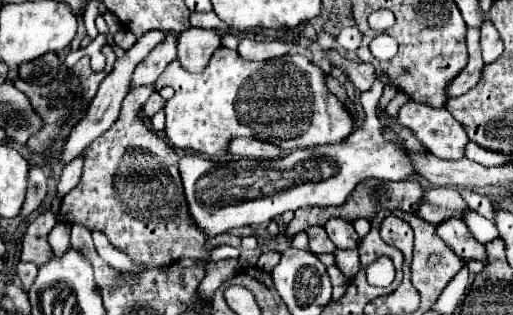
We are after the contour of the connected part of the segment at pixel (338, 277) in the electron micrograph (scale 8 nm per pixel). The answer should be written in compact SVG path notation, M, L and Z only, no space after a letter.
M328 267L328 275L330 275L330 281L332 281L332 287L334 287L334 297L332 299L340 299L346 291L346 277L340 273L338 267Z

